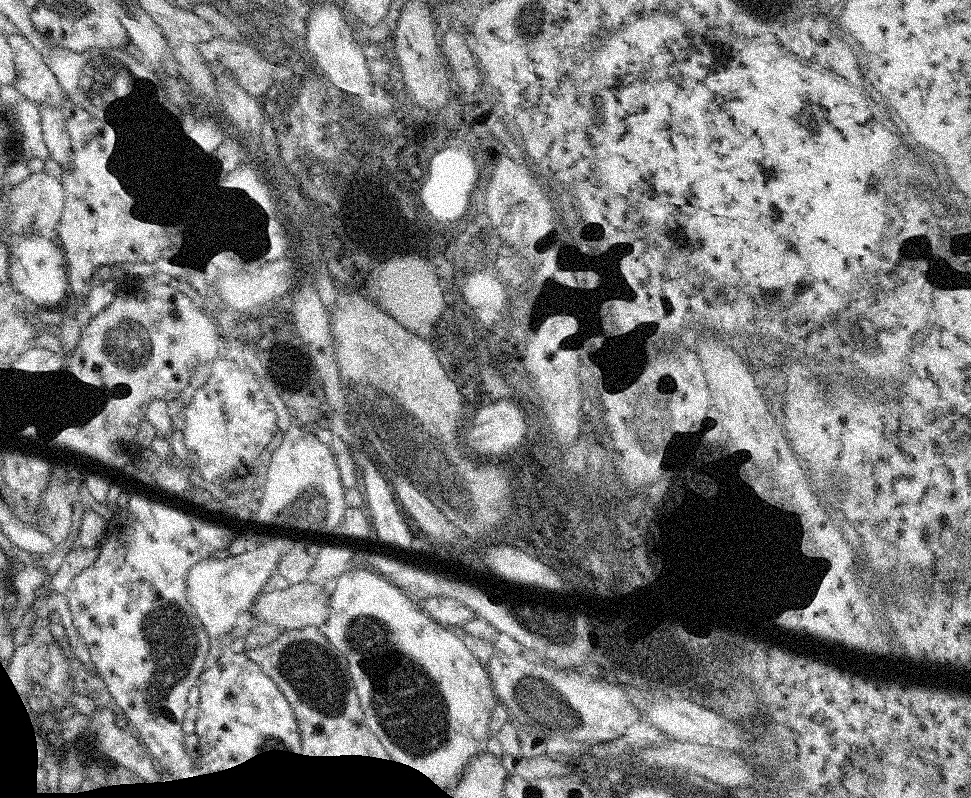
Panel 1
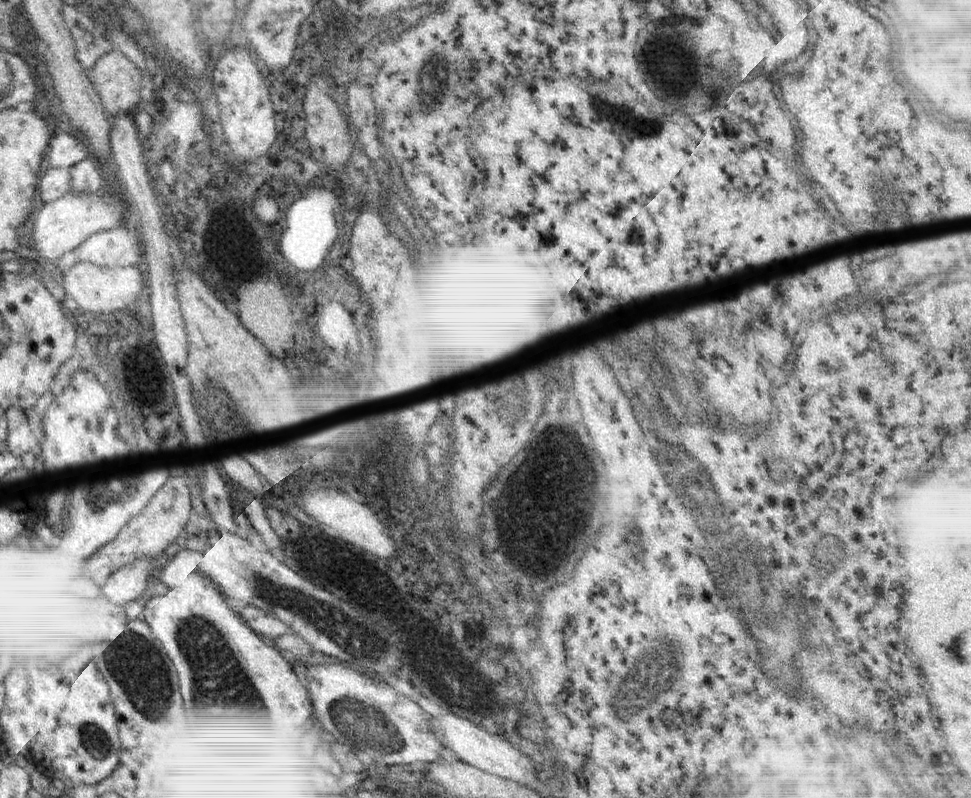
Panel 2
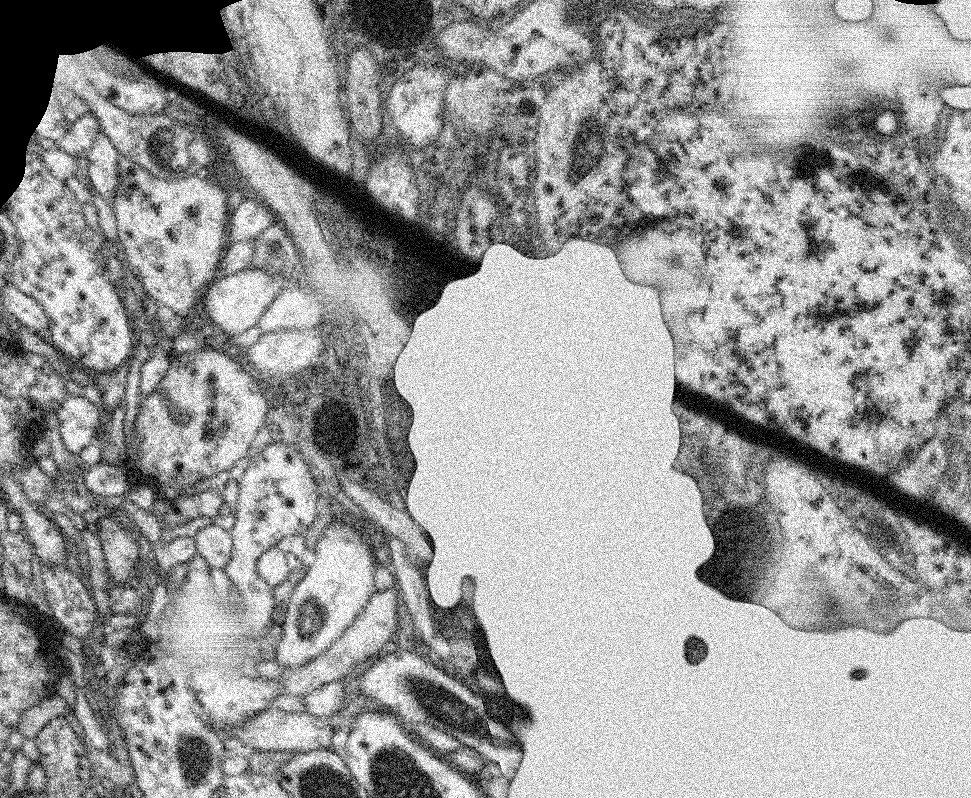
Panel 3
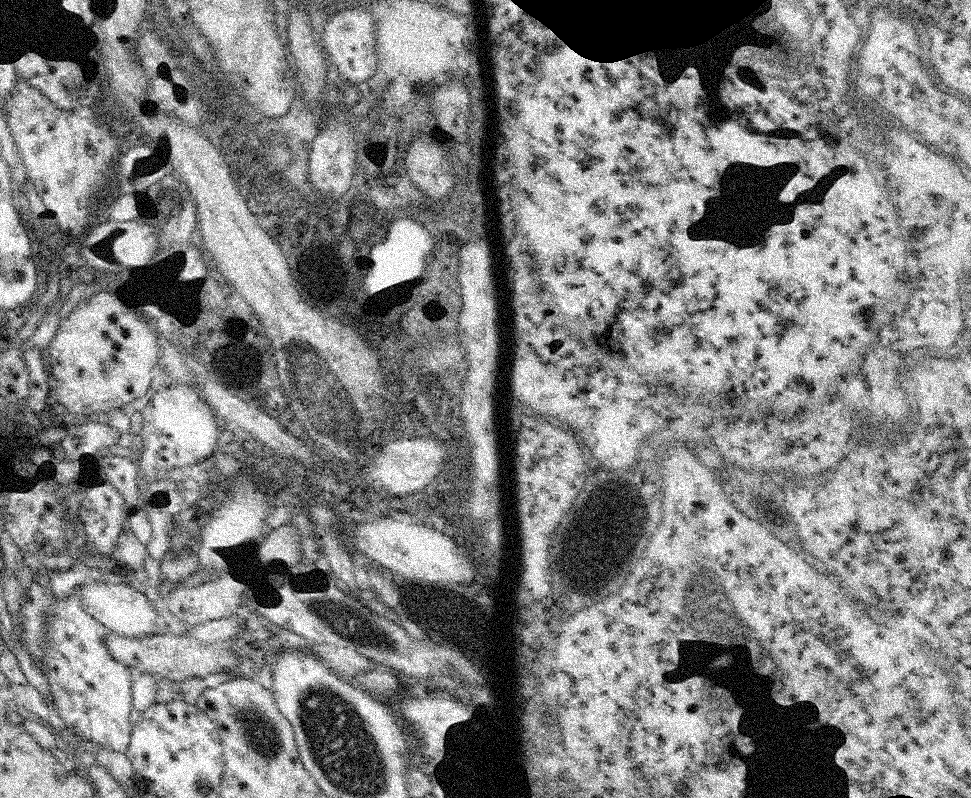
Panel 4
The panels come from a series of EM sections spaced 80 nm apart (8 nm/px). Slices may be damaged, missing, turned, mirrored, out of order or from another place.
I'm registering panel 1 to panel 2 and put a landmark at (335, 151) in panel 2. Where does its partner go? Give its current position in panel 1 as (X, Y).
(432, 113)

